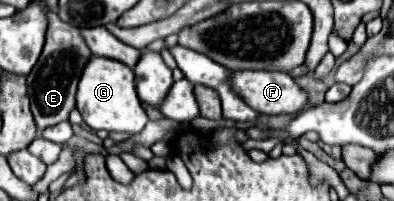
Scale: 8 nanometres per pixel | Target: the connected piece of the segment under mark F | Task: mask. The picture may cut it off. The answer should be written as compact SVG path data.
M234 72L238 90L262 114L298 114L308 106L308 94L284 72Z

